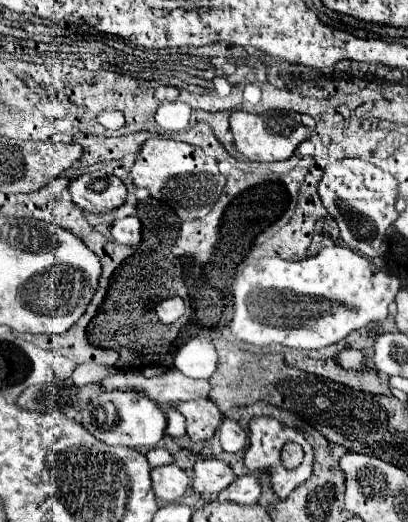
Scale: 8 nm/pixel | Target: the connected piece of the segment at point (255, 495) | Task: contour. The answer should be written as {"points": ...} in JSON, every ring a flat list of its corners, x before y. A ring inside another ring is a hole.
{"points":[[242,475,236,479,236,483,232,483,224,491,224,497,240,505,256,505,260,499,260,493,262,493,262,487,258,479,254,475]]}

